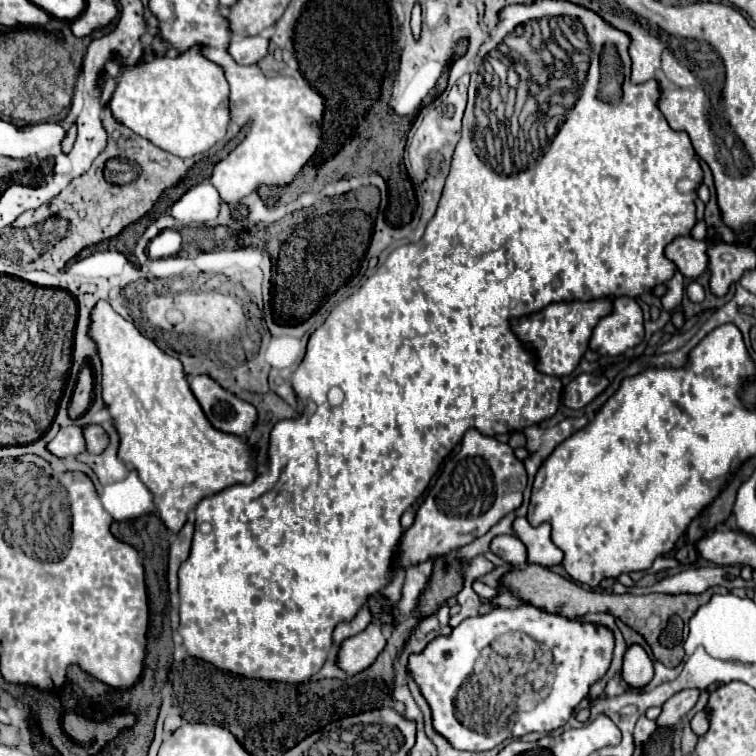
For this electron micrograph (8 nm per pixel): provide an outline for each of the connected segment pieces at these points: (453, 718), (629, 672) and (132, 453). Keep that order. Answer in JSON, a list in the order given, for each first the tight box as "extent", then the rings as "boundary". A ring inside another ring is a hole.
[{"extent":[409,604,613,750],"boundary":[[[533,604],[519,606],[515,610],[507,608],[493,608],[491,612],[463,620],[449,636],[437,636],[421,654],[409,656],[409,672],[413,672],[419,688],[427,696],[427,702],[433,710],[433,726],[439,734],[443,734],[453,748],[459,750],[491,750],[501,744],[505,738],[519,738],[529,732],[551,732],[569,720],[573,708],[587,698],[589,688],[607,672],[613,656],[613,634],[595,624],[583,624],[577,620],[569,620],[565,616],[549,614]],[[507,632],[525,632],[537,642],[543,642],[553,652],[555,662],[555,680],[551,694],[539,702],[533,710],[521,714],[513,720],[511,726],[499,730],[499,726],[489,726],[489,732],[479,734],[465,726],[455,714],[455,696],[461,684],[471,676],[475,660],[479,658],[481,650],[489,646],[495,638]],[[497,728],[497,730],[495,730]]]},{"extent":[623,644,653,688],"boundary":[[[633,644],[625,650],[623,656],[623,682],[629,688],[645,688],[653,678],[653,662],[647,652]]]},{"extent":[91,302,255,532],"boundary":[[[99,302],[91,316],[91,338],[97,342],[99,356],[103,362],[103,400],[115,420],[115,428],[121,436],[119,456],[121,460],[135,468],[141,482],[155,496],[159,516],[167,530],[179,532],[185,524],[185,518],[205,496],[217,494],[221,488],[251,482],[255,472],[249,470],[253,460],[253,450],[239,436],[217,432],[205,418],[197,398],[193,396],[189,382],[185,378],[183,366],[177,358],[165,354],[149,338],[145,338],[137,326],[123,316],[119,316],[107,302]]]}]

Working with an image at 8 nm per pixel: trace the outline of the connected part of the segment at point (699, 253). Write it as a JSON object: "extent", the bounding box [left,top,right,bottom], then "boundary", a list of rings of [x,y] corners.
{"extent":[665,236,707,278],"boundary":[[[681,236],[665,248],[665,256],[677,266],[685,278],[699,278],[707,268],[707,244],[705,240],[693,240],[691,236]]]}

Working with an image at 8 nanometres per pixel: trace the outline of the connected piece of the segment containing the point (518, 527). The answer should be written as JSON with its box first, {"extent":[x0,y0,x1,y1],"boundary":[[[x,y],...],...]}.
{"extent":[513,518,563,568],"boundary":[[[517,518],[513,522],[513,528],[515,528],[517,538],[527,546],[531,564],[539,564],[545,568],[561,564],[563,552],[551,542],[551,526],[549,524],[531,526],[527,522],[527,518]]]}

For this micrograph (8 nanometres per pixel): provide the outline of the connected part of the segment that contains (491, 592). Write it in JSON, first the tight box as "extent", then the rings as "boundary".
{"extent":[473,582,501,600],"boundary":[[[475,582],[475,584],[473,584],[473,590],[475,590],[481,598],[485,598],[485,600],[495,598],[495,596],[501,594],[501,590],[497,590],[497,588],[489,588],[489,586],[483,584],[483,582]]]}

